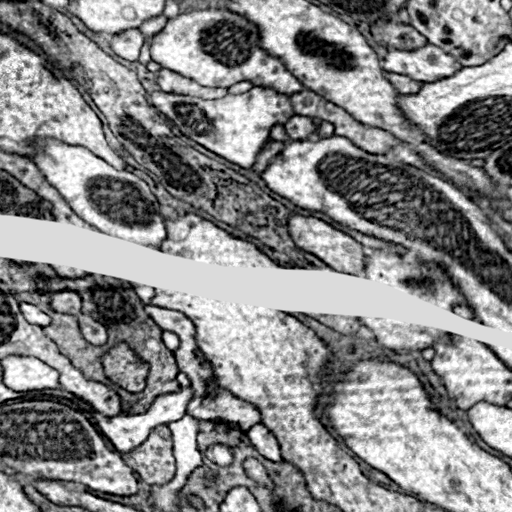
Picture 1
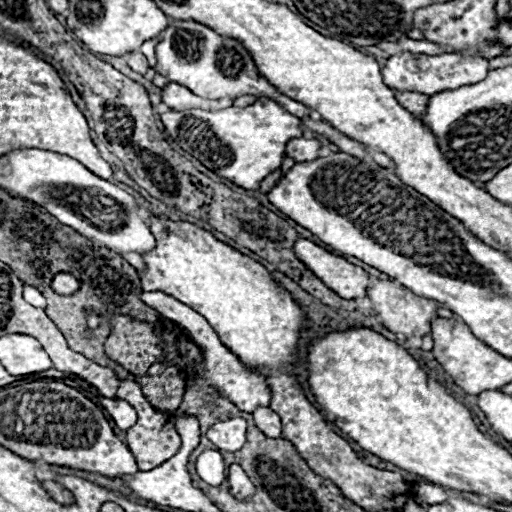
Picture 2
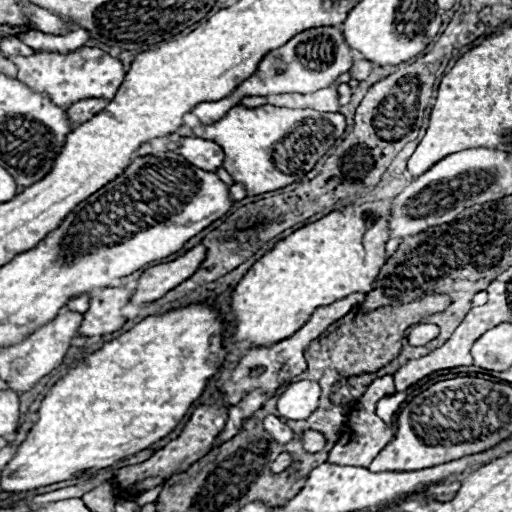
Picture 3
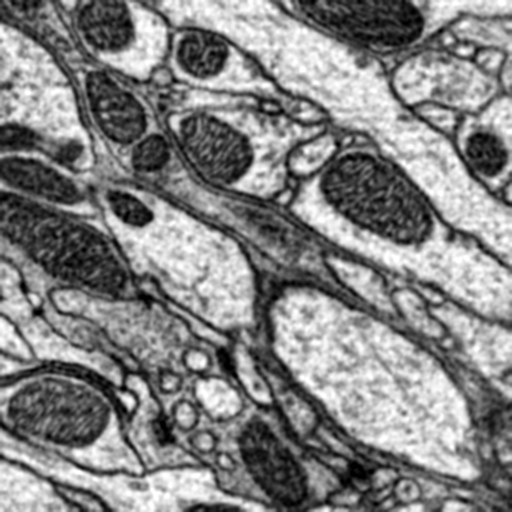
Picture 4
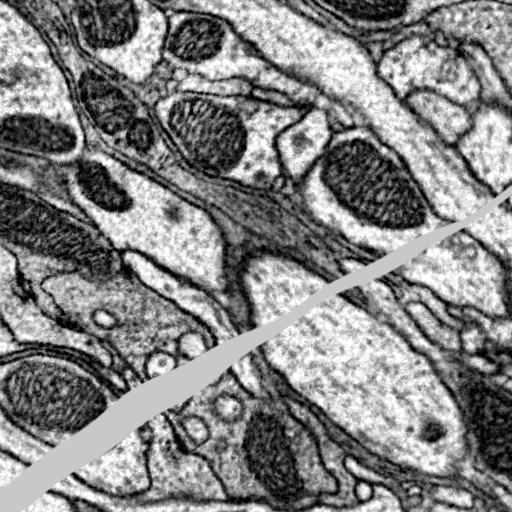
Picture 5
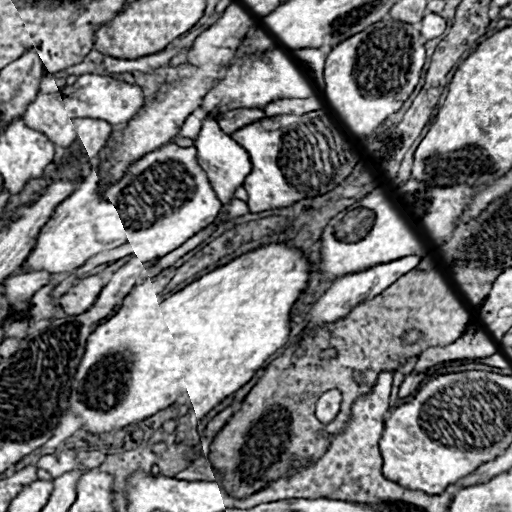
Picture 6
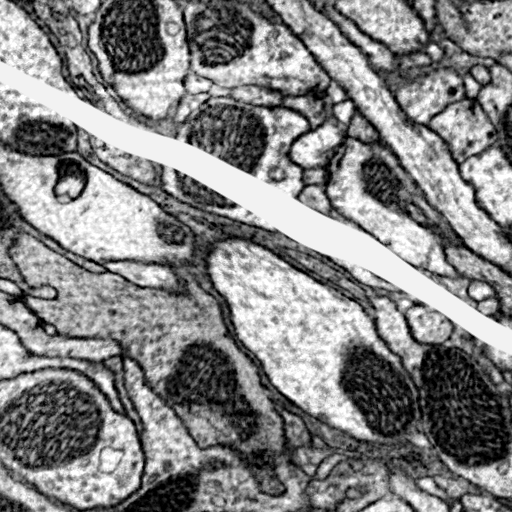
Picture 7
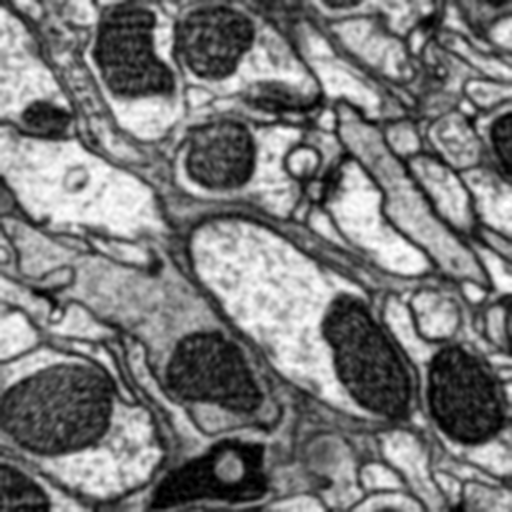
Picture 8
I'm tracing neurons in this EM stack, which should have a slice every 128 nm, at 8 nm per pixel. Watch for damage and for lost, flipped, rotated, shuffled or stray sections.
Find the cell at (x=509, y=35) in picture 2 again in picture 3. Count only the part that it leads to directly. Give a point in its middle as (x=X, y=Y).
(x=13, y=46)

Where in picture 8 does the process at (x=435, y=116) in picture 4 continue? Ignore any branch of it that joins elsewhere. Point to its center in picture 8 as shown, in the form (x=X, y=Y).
(x=455, y=128)

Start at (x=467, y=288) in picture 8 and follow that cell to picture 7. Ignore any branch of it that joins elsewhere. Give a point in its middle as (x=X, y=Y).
(x=478, y=290)

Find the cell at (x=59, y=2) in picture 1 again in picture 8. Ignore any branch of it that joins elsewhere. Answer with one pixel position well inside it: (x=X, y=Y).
(x=84, y=13)

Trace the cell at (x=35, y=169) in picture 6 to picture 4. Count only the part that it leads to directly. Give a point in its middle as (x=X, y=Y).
(x=492, y=143)

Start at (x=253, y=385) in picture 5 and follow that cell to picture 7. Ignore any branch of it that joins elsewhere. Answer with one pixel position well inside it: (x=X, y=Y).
(x=155, y=276)

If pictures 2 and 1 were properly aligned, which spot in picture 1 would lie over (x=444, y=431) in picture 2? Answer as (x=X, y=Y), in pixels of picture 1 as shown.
(x=441, y=446)

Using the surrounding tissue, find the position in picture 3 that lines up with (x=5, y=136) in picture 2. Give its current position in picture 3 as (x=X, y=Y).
(x=506, y=136)

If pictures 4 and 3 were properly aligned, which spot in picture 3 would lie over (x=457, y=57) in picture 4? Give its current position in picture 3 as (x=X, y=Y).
(x=54, y=57)

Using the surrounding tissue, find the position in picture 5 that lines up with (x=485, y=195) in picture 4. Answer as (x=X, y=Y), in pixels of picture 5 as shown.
(x=483, y=193)

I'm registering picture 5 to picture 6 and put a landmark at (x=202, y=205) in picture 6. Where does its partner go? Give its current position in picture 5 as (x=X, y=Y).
(x=326, y=197)

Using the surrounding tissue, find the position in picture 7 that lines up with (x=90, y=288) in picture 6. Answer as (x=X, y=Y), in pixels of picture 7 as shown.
(x=416, y=318)

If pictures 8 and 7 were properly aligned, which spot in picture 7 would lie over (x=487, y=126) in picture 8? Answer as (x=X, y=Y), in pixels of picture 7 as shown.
(x=492, y=117)

